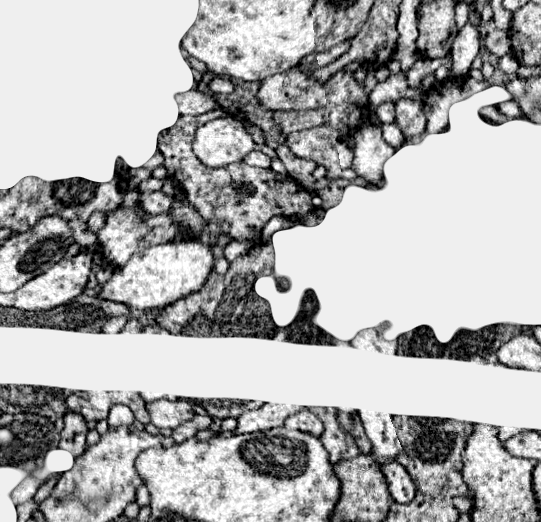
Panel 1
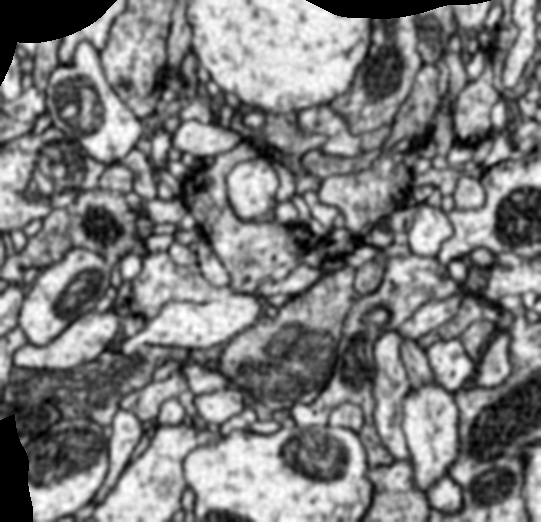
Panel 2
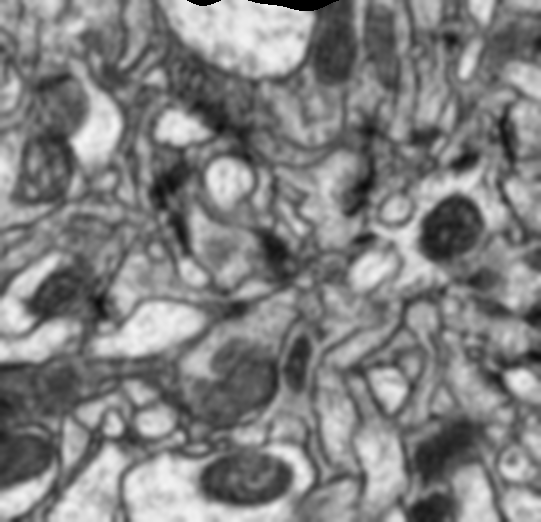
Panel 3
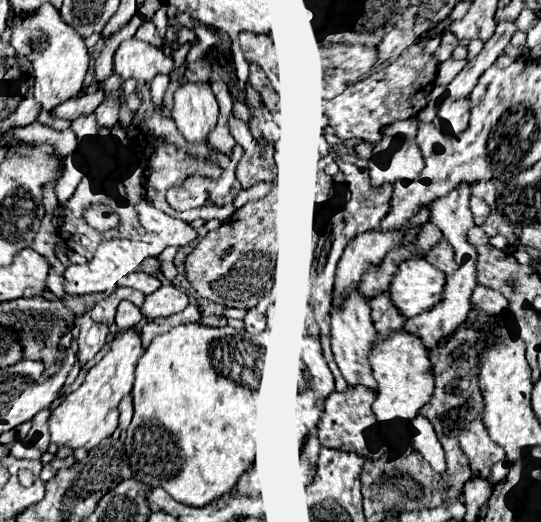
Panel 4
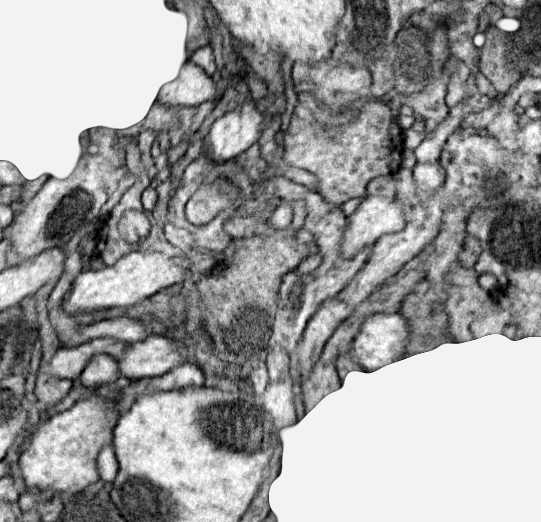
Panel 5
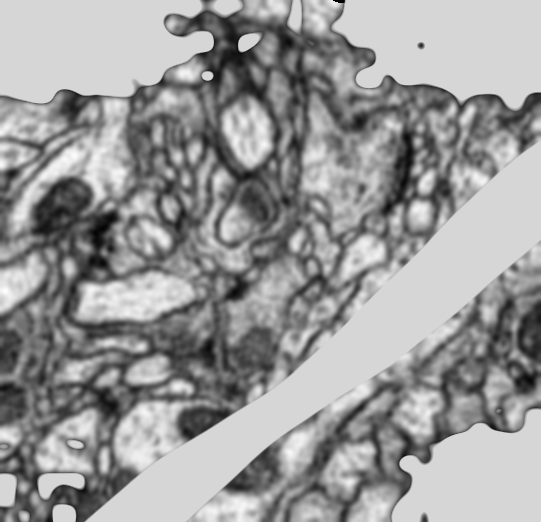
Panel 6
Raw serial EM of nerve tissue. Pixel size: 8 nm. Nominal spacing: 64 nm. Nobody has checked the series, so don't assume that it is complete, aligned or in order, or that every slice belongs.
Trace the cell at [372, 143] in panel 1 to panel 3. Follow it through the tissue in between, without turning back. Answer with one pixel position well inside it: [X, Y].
[370, 269]

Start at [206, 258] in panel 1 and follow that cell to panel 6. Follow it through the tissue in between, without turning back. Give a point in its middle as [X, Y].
[139, 302]

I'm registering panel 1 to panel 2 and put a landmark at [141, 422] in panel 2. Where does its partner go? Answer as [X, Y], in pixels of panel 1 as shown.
[89, 420]

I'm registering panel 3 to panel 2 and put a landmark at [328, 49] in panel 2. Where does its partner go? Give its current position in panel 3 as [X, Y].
[284, 25]

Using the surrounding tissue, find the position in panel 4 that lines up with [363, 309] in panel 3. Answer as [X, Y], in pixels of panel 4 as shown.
[392, 196]

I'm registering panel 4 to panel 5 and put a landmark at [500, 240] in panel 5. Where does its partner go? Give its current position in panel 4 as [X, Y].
[504, 206]

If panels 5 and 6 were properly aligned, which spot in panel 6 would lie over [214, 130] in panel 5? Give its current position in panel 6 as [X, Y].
[225, 126]

